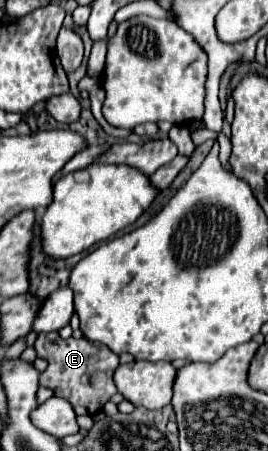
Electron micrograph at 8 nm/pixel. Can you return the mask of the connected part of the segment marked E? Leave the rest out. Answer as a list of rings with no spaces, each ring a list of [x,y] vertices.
[[[56,331],[40,333],[34,347],[36,347],[38,357],[48,361],[48,369],[42,373],[40,385],[50,387],[56,393],[56,397],[70,401],[78,415],[98,413],[116,393],[112,375],[118,367],[118,355],[112,353],[108,347],[100,343],[92,343],[84,337],[82,339],[74,339],[74,337],[62,339]]]

